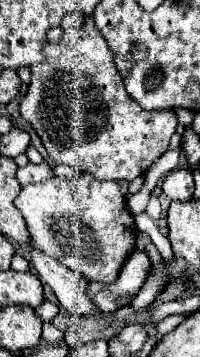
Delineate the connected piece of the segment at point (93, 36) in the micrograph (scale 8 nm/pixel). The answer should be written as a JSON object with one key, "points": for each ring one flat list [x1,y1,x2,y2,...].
{"points":[[93,17,65,29,59,43,43,43,43,55,45,61,31,67,31,83,19,105,19,113,33,125,53,163,81,167,99,181,133,181,169,149,177,115,173,111,145,111,129,97,113,57,107,51,107,43,93,25]]}

